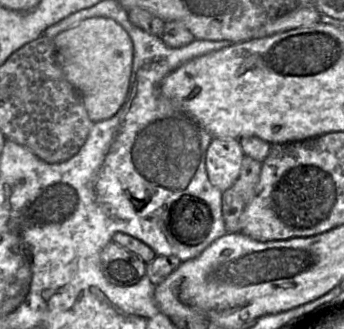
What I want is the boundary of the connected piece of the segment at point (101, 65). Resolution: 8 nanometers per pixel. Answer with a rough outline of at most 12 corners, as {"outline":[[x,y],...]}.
{"outline":[[111,18],[53,38],[96,123],[125,102],[133,43]]}

